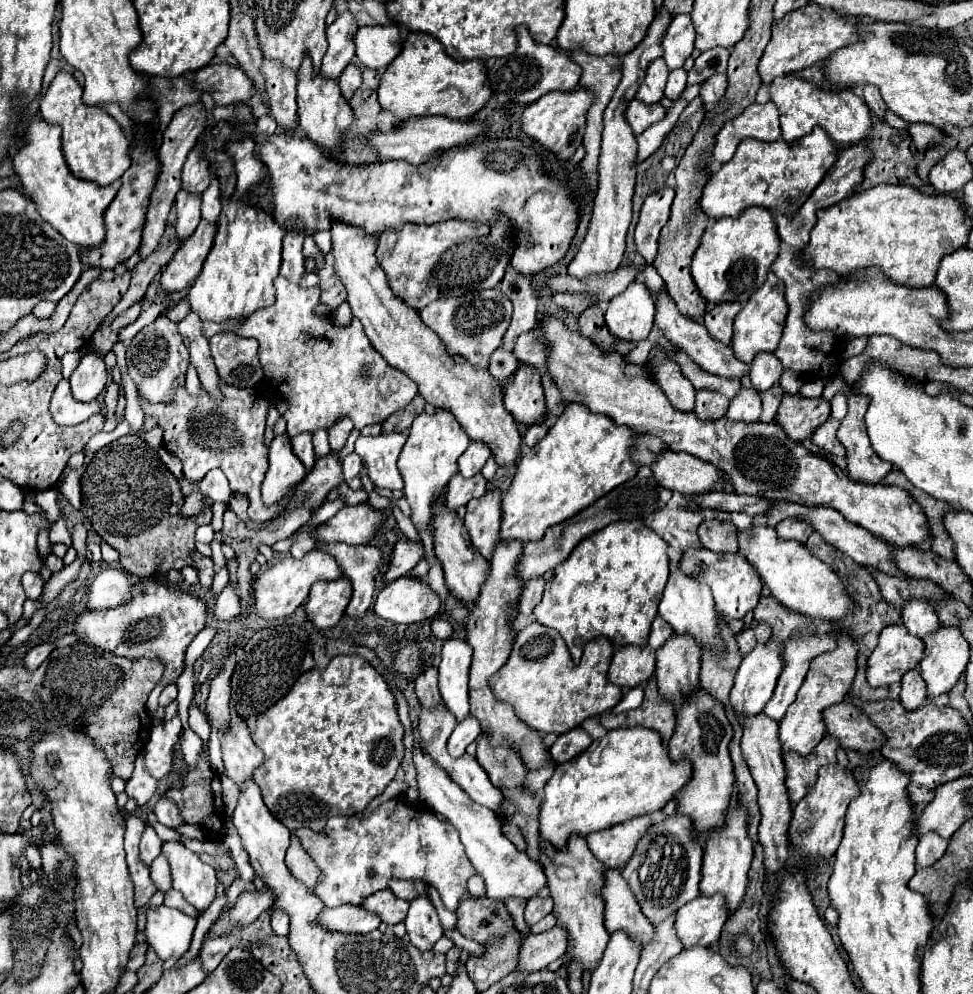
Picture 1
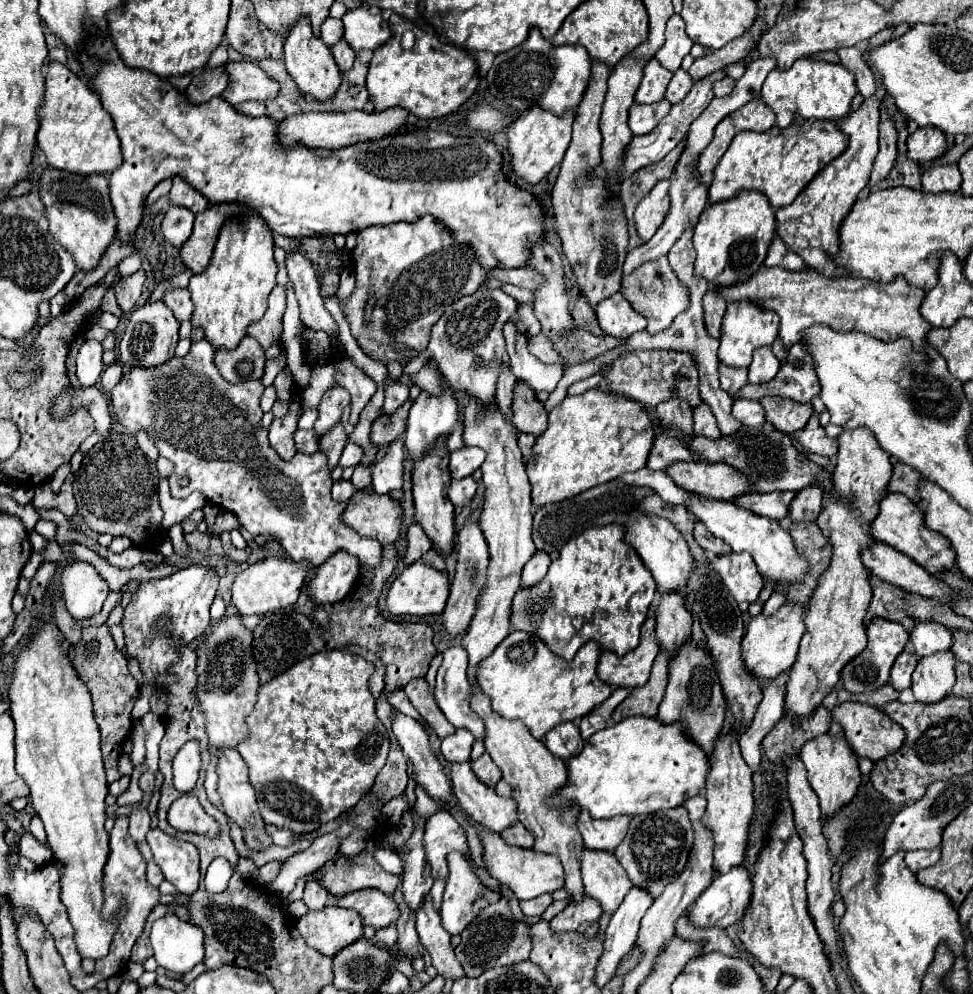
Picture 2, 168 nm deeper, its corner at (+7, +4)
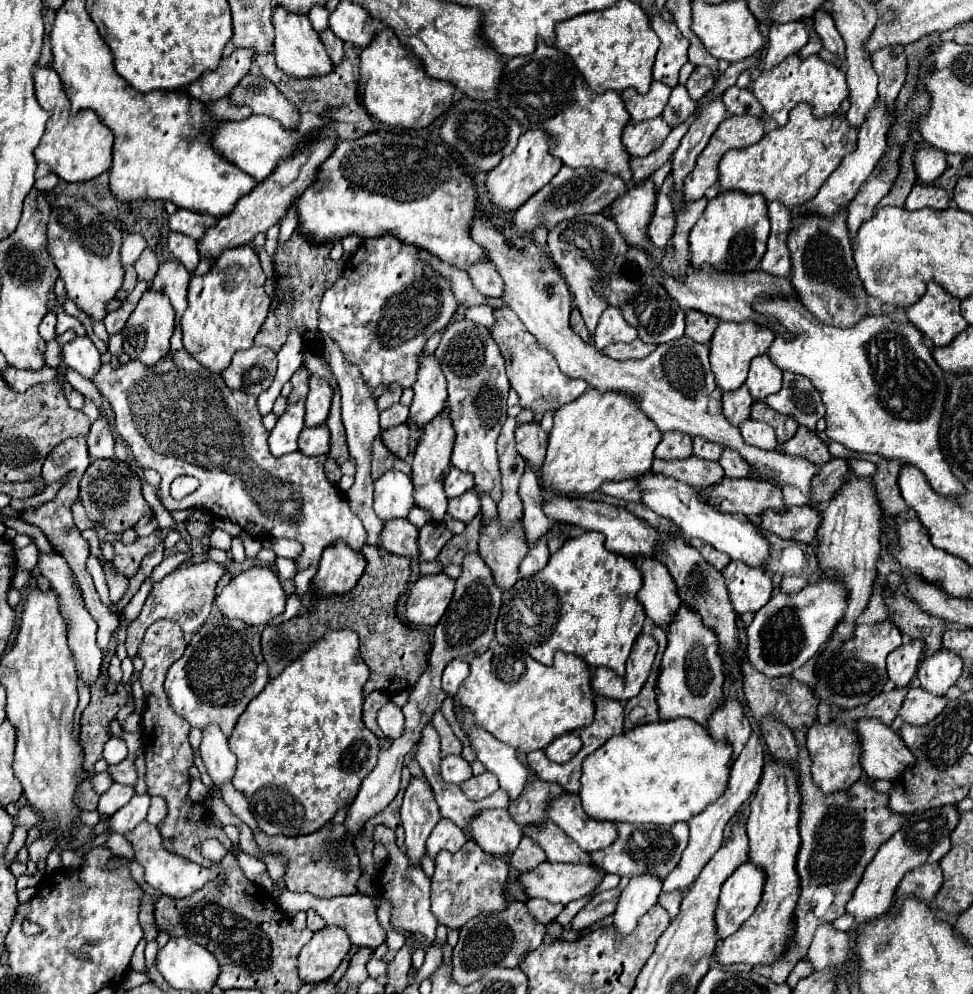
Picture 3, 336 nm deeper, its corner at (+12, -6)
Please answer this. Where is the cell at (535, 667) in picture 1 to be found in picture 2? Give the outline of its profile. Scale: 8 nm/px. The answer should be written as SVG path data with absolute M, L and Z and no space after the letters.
M515 630L479 664L477 684L491 698L491 706L499 716L523 720L531 736L543 740L555 726L583 718L611 696L611 686L597 676L599 654L599 644L587 642L579 648L573 662L567 664L539 636Z

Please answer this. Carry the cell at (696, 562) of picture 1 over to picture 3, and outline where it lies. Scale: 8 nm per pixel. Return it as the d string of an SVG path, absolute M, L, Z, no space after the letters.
M730 562L722 572L730 602L738 614L758 612L772 596L772 578L764 568L752 568L744 562Z

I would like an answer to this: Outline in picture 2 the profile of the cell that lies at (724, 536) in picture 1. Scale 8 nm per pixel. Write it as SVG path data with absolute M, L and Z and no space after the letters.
M697 522L695 524L695 540L699 542L699 546L709 554L709 556L723 556L727 552L731 552L729 544L711 536L711 532L707 532L705 524L703 522Z

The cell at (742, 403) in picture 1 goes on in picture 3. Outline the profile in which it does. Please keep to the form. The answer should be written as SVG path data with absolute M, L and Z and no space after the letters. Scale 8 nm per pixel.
M746 420L742 426L740 426L740 432L744 436L744 442L746 444L752 444L756 448L762 448L762 450L774 450L776 448L776 434L774 434L774 428L766 422L756 422L756 420Z

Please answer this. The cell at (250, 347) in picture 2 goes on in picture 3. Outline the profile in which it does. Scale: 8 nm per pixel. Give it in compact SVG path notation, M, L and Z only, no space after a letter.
M252 346L234 354L232 364L222 372L222 378L232 390L260 396L260 392L270 388L276 376L276 368L278 360L274 350L268 346Z

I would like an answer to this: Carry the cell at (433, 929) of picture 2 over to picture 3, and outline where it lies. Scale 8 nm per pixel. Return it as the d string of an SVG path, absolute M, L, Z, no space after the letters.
M376 826L372 838L374 838L374 842L384 844L386 850L388 850L388 858L386 858L382 870L380 870L380 882L386 880L384 882L384 898L392 904L390 926L400 928L400 930L410 930L412 934L420 932L428 940L434 940L436 938L438 920L436 920L436 916L430 910L430 878L422 872L422 868L410 866L410 860L396 846L394 830L390 830L386 826Z

